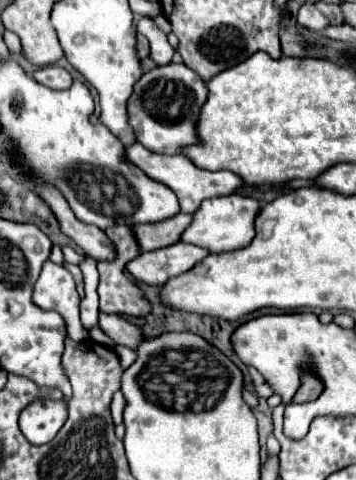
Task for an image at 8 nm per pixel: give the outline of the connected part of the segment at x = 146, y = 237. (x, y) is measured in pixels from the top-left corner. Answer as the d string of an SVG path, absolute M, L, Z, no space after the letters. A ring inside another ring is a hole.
M179 213L171 219L151 223L151 225L133 225L133 233L141 251L155 251L179 241L179 233L191 223L191 215Z

